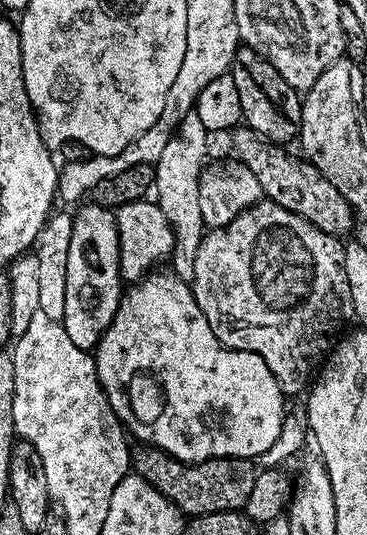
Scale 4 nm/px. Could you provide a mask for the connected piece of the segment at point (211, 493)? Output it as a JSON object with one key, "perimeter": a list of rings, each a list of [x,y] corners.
{"perimeter":[[[140,444],[131,454],[134,472],[157,487],[179,508],[180,513],[200,517],[206,513],[233,513],[246,506],[253,492],[257,465],[246,457],[211,457],[207,461],[179,461],[164,449]]]}

